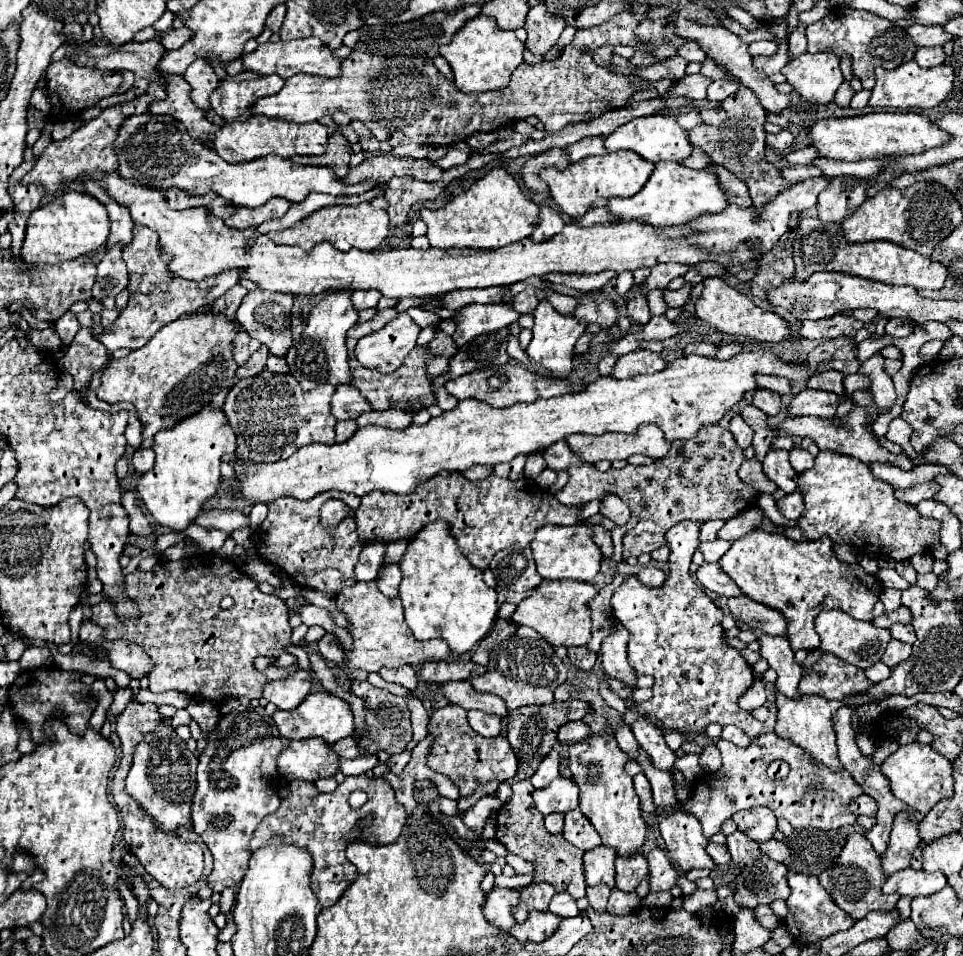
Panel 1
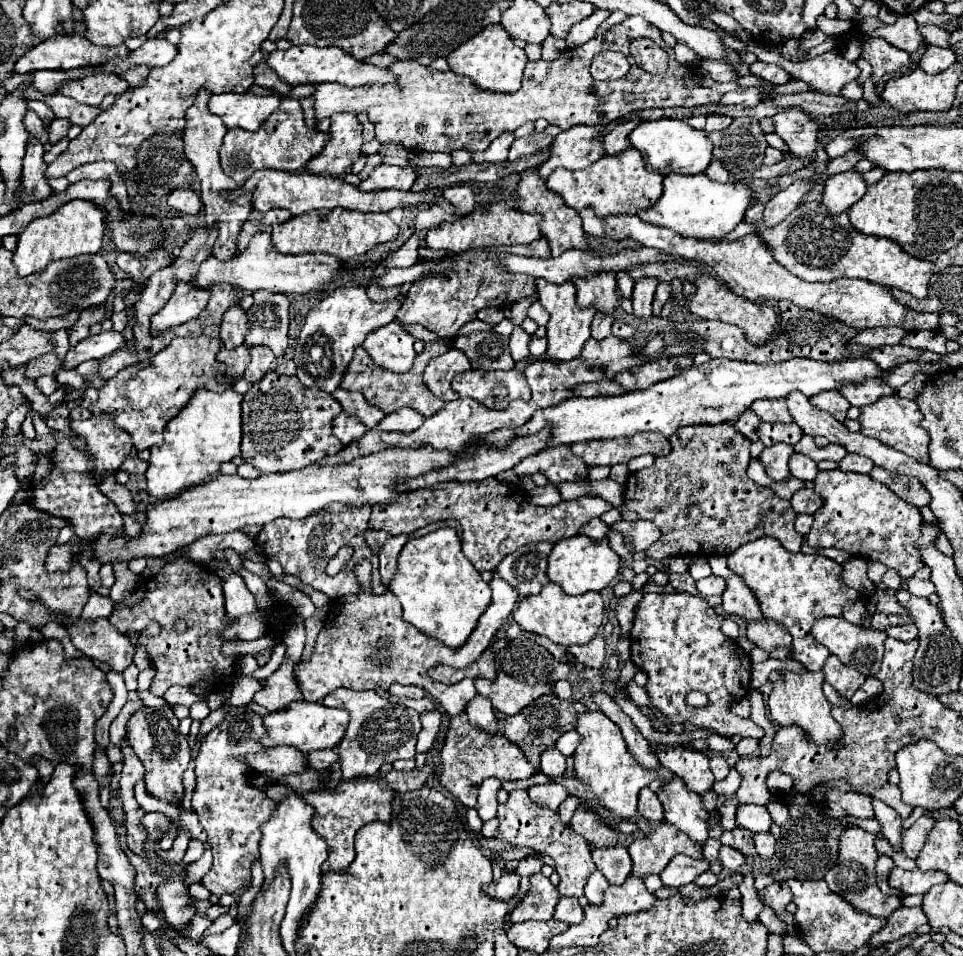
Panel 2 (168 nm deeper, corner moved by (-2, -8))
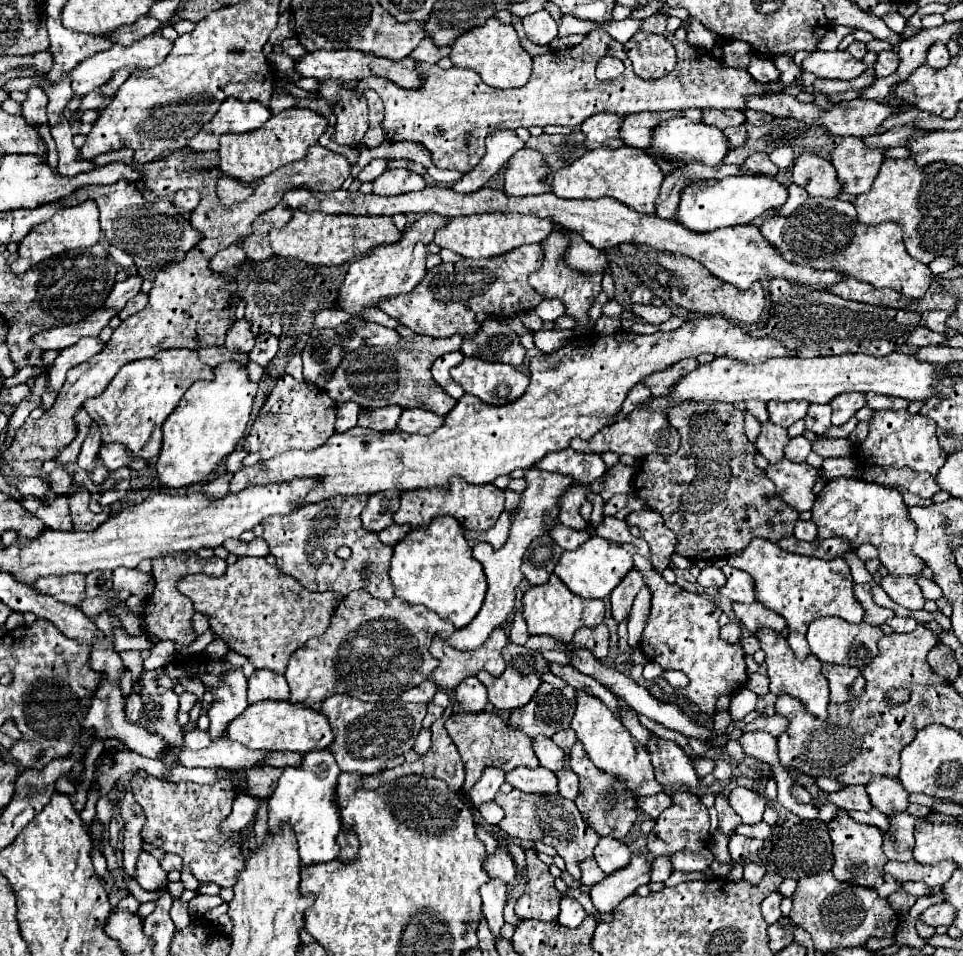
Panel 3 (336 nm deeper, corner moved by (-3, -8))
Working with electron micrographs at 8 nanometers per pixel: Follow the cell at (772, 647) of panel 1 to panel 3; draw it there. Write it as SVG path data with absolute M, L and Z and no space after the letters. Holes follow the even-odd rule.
M754 601L750 605L746 603L732 603L732 611L734 615L746 625L748 631L756 631L760 627L768 627L768 629L774 629L774 631L782 631L786 627L786 621L782 615L766 609L760 601Z

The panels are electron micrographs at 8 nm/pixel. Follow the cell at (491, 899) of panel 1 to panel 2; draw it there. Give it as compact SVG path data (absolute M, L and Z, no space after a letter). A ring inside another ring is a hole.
M503 873L503 877L497 883L491 883L485 893L489 899L501 899L501 901L513 899L519 893L519 875Z

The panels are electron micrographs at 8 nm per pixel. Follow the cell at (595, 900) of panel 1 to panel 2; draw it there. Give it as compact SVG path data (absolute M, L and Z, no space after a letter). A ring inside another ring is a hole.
M593 871L591 877L587 879L587 885L585 885L585 897L589 899L591 905L601 905L605 899L607 887L609 887L609 883L605 881L605 877L601 877L599 871Z

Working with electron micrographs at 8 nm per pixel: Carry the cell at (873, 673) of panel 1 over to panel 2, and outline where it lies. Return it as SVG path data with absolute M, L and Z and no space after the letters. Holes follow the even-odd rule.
M867 677L867 681L861 685L861 689L851 697L853 705L863 705L871 699L875 699L877 695L881 695L883 691L883 683L877 677Z

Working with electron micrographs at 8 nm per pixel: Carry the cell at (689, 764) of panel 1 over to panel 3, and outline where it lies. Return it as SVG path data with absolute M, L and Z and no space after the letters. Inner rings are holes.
M576 691L576 713L572 717L570 727L576 731L576 737L584 743L584 749L590 761L602 771L624 779L628 791L634 797L654 795L654 793L664 791L662 785L658 785L654 777L654 767L650 763L650 753L646 751L646 747L630 735L630 731L622 725L616 713L610 707L606 707L602 701L598 701L598 697Z

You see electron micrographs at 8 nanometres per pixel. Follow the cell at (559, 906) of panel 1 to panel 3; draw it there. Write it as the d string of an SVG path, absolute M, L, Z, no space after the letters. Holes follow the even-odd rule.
M562 897L560 915L558 915L558 923L560 925L578 927L584 917L586 917L586 911L582 909L582 905L574 897Z

